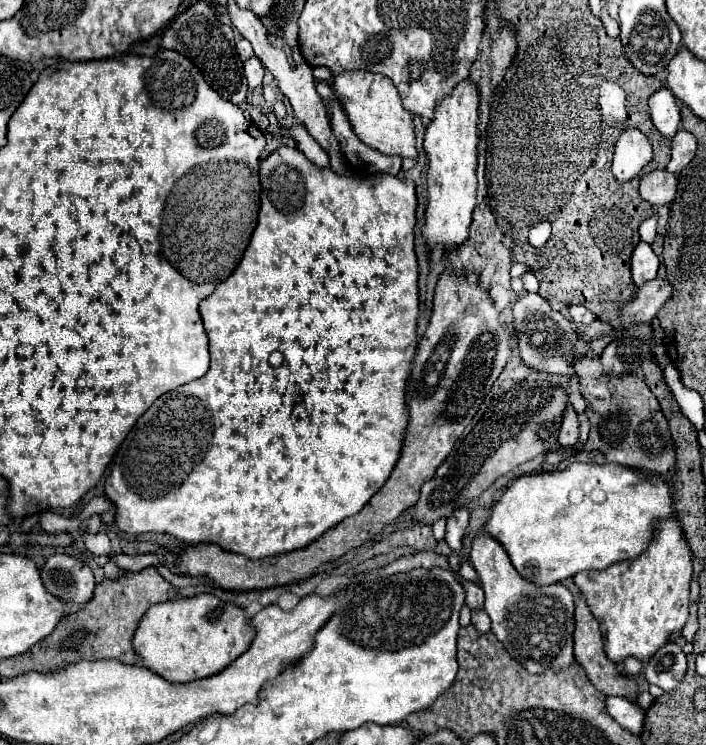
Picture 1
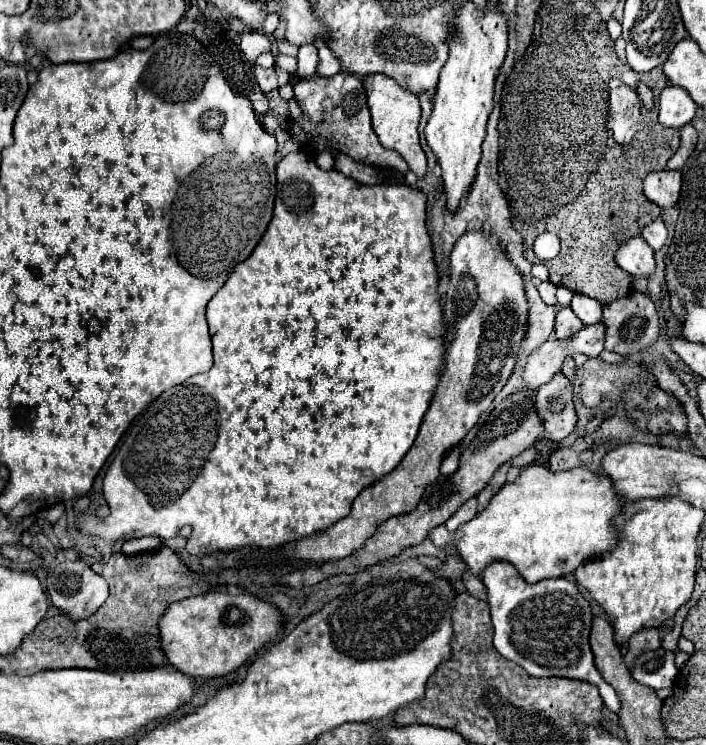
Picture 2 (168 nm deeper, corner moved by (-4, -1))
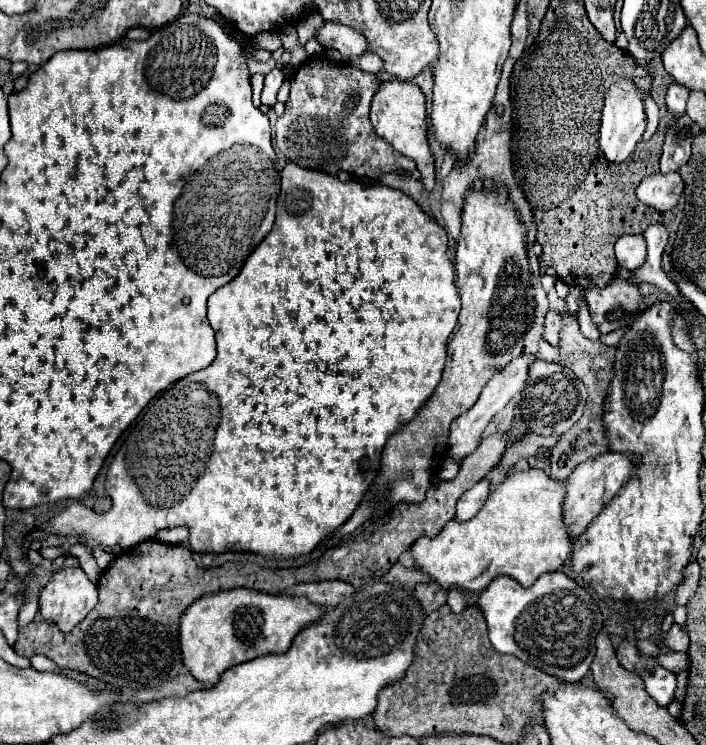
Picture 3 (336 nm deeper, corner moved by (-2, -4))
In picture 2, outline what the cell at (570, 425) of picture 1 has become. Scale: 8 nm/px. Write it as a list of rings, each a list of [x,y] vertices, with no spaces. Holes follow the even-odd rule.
[[[563,373],[553,377],[549,383],[541,385],[535,395],[537,413],[545,423],[545,431],[551,439],[561,441],[573,433],[577,425],[575,405],[573,405],[573,385]]]

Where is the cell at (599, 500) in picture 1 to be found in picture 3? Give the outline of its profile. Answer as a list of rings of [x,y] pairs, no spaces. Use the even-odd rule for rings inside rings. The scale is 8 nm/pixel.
[[[531,468],[527,472],[515,472],[505,478],[505,482],[497,486],[497,490],[489,494],[483,508],[471,520],[451,520],[437,538],[419,538],[411,546],[415,568],[425,572],[433,582],[437,582],[445,590],[455,586],[465,592],[481,594],[497,576],[509,576],[521,586],[531,586],[541,574],[555,572],[573,550],[573,542],[569,540],[567,532],[563,532],[561,506],[563,482],[551,480],[543,470],[537,468]]]

